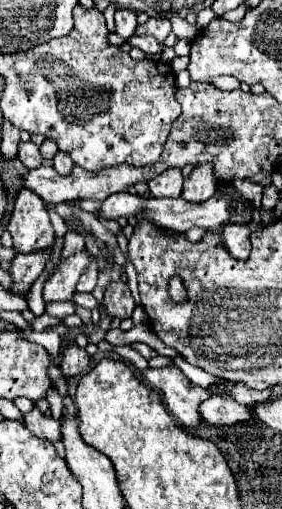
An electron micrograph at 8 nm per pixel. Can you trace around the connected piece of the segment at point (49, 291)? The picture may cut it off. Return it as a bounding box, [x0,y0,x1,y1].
[44,251,90,305]

